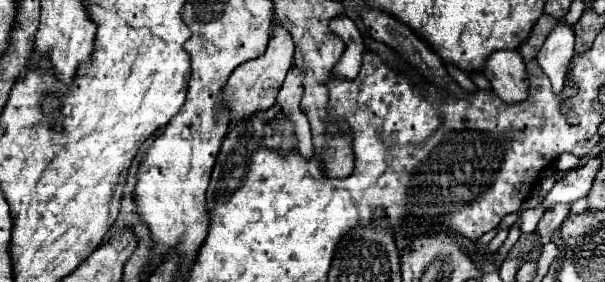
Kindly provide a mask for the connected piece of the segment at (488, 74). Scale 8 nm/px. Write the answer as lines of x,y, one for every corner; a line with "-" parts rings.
516,49
492,53
486,59
482,73
490,81
496,95
500,95
506,103
518,103
524,95
528,95
524,59

